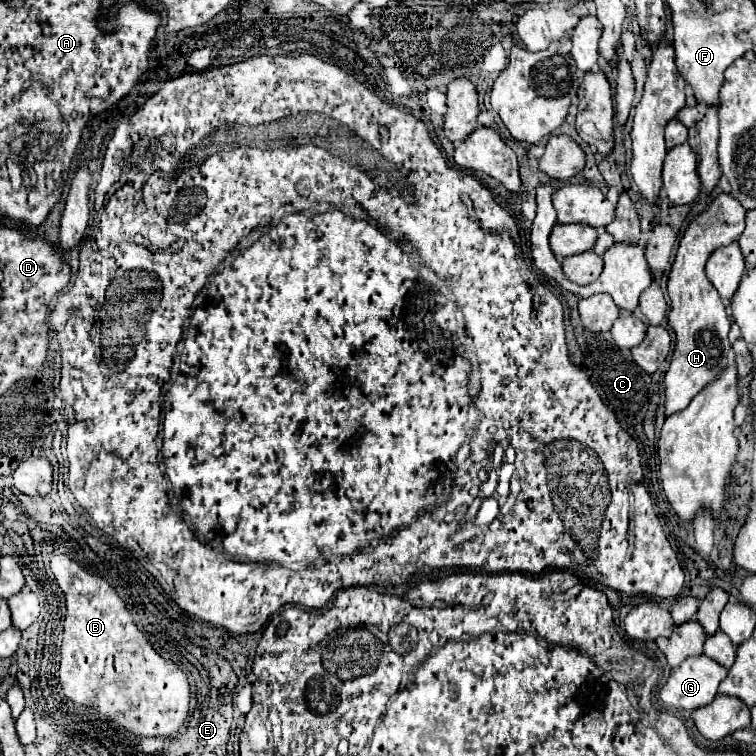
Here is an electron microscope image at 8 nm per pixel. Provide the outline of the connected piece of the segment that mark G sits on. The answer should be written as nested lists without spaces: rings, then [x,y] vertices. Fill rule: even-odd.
[[[700,656],[688,658],[672,672],[660,690],[660,700],[668,708],[696,710],[708,706],[716,698],[718,684],[726,678],[728,670],[718,662]]]

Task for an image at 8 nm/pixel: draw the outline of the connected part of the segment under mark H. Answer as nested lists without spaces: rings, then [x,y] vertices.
[[[720,194],[708,206],[706,212],[702,212],[694,222],[690,222],[686,234],[680,240],[676,260],[668,274],[668,294],[672,306],[668,314],[668,324],[676,334],[676,348],[670,360],[670,368],[664,374],[666,418],[672,416],[674,412],[684,410],[690,404],[690,400],[706,384],[716,380],[730,362],[730,342],[728,342],[730,320],[726,316],[724,304],[716,288],[706,278],[704,264],[712,254],[712,250],[740,238],[740,234],[744,232],[744,218],[746,210],[742,208],[742,204],[738,204],[738,200],[734,200],[730,194]]]

